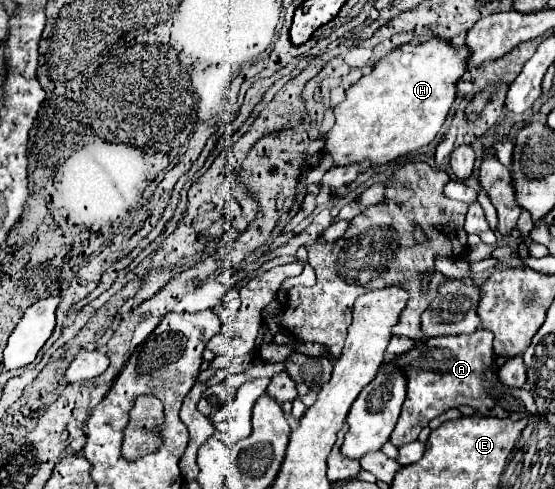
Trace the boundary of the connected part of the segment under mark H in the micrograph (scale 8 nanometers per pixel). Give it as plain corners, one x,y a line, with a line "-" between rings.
433,38
419,46
405,44
391,52
389,56
381,58
377,66
371,70
371,74
363,76
359,82
347,88
345,100
333,106
335,126
325,134
323,154
333,158
333,166
349,166
363,162
369,162
371,166
381,166
407,152
431,144
455,100
455,84
467,70
465,64
467,56
469,56
467,48
455,50
449,42

